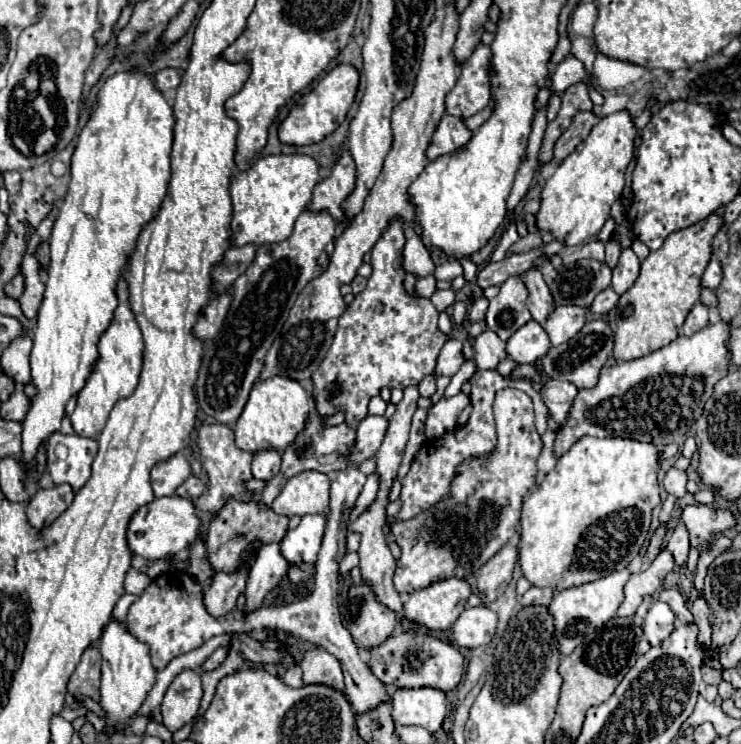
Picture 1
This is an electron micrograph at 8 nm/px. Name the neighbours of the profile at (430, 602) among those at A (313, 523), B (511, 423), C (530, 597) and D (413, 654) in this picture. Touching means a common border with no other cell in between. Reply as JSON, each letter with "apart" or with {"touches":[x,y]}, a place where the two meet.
{"A":"apart","B":{"touches":[439,581]},"C":"apart","D":{"touches":[426,630]}}

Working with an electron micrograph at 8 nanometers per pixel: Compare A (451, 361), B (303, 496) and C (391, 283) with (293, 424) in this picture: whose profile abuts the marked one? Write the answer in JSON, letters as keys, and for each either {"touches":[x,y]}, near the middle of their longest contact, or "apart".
{"A":"apart","B":"apart","C":{"touches":[311,397]}}

